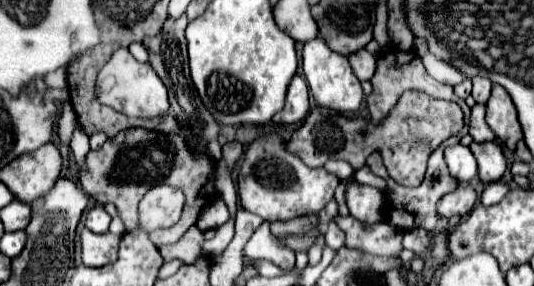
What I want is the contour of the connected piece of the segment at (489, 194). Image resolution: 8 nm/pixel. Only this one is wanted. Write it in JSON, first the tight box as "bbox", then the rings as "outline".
{"bbox":[480,182,510,206],"outline":[[[490,182],[490,184],[486,184],[486,188],[484,188],[482,196],[480,196],[480,202],[486,204],[486,206],[498,204],[498,202],[502,202],[502,196],[508,194],[508,190],[510,188],[506,184],[502,184],[502,182]]]}

